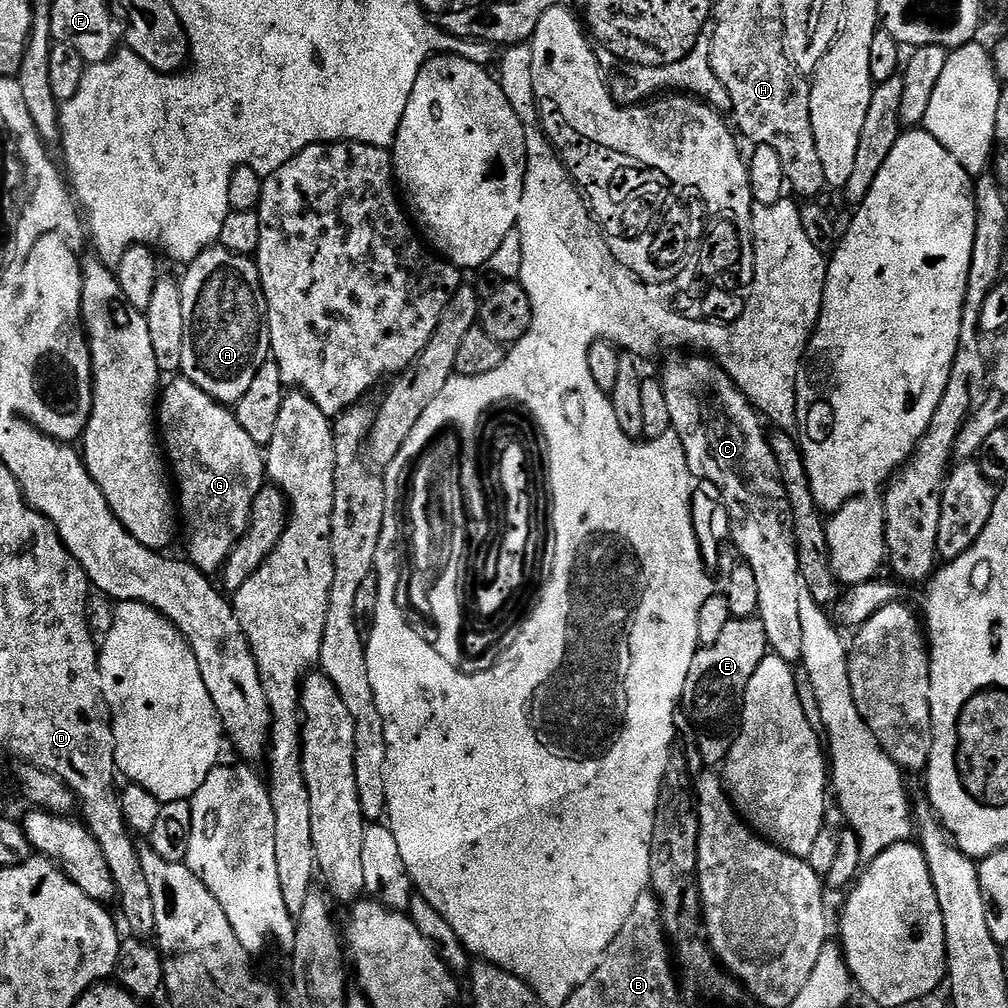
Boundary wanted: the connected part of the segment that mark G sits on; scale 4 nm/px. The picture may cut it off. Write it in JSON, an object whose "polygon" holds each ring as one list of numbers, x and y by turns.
{"polygon":[[183,378,169,380,172,381,169,384,167,381,158,404,158,432,170,465,170,476,178,493,182,536,188,539,186,558,202,573,219,573,230,550,234,550,240,535,248,529,254,498,258,498,258,490,262,490,266,483,266,456,261,445,256,444,254,438,250,438,250,434,246,434,244,427,236,421,236,413,231,407,221,404,194,386,194,382]]}

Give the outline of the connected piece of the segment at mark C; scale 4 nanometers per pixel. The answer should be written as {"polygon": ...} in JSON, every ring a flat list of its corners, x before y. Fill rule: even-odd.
{"polygon":[[672,354,668,361,664,364,664,376,659,377,659,382,664,388,667,409,670,410,670,422,672,423,671,431,678,434,678,438,682,440,682,450,686,450,686,462,688,468,692,471,693,477,697,481,705,480,708,484,713,484,718,491,718,499,724,504,726,514,729,515,729,530,731,532,731,543,736,543,736,548,740,551,739,559,743,563,750,566,750,570,754,570,754,578,758,582,758,618,762,622,762,626,766,626,766,638,768,639,768,647,775,655,781,656,788,664,793,666,799,665,802,661,802,631,801,619,798,616,798,592,802,587,800,583,800,571,798,570,798,554,796,553,796,539,794,538,794,522,792,521,792,511,790,510,790,502,786,498,786,490,782,486,782,478,778,470,778,462,774,462,774,454,768,445,768,436,764,432,765,425,762,423,761,417,758,415,757,409,748,401,747,396,740,392,740,388,734,383,724,369,711,358,705,358,700,354]]}

